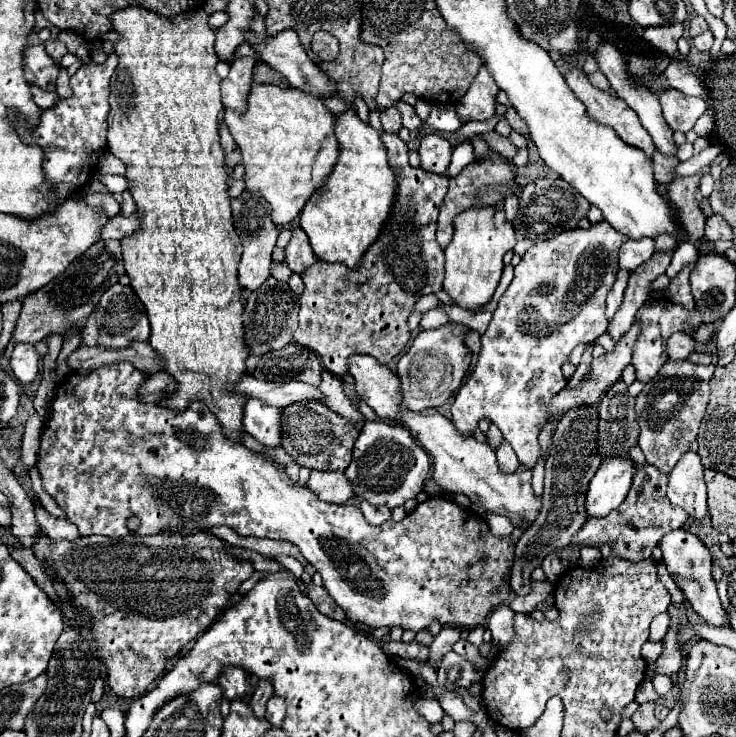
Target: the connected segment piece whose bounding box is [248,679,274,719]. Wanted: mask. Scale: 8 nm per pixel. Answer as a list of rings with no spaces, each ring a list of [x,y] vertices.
[[[258,681],[258,685],[256,685],[256,689],[254,689],[254,693],[252,693],[252,697],[250,697],[250,701],[248,701],[248,705],[250,705],[250,709],[254,711],[254,715],[258,717],[258,719],[264,719],[264,713],[266,713],[266,703],[268,703],[268,699],[274,695],[274,689],[272,689],[272,685],[268,683],[268,681]]]

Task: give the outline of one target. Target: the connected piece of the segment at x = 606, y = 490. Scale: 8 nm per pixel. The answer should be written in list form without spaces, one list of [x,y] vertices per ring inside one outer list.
[[[606,459],[590,481],[586,493],[588,517],[604,517],[614,511],[632,487],[638,467],[632,459]]]

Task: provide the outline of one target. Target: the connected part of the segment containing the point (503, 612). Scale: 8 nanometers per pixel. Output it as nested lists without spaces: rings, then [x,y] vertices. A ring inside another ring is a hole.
[[[500,605],[500,607],[496,607],[488,615],[486,625],[492,631],[492,639],[498,645],[506,645],[510,641],[510,637],[514,635],[514,629],[512,629],[512,625],[514,625],[514,611],[508,605]]]

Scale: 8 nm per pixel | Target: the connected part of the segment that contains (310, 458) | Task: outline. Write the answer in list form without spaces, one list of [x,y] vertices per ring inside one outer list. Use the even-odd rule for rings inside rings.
[[[312,401],[312,403],[292,403],[292,407],[282,409],[280,427],[282,427],[282,447],[300,467],[320,471],[344,471],[352,461],[352,447],[364,427],[364,421],[354,423],[328,409],[324,403]]]

